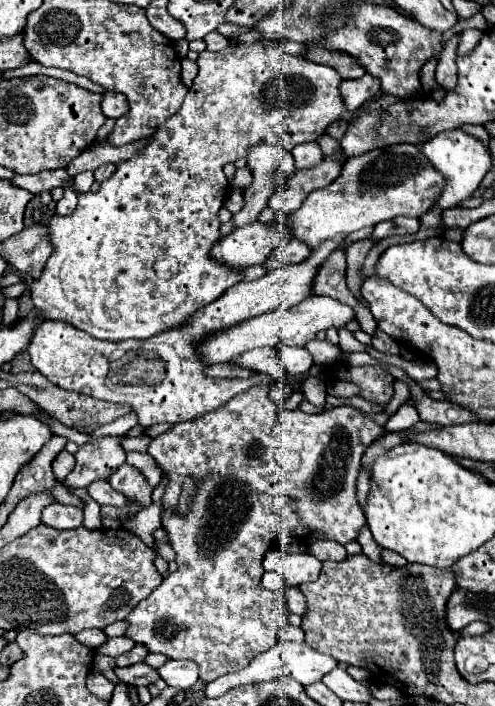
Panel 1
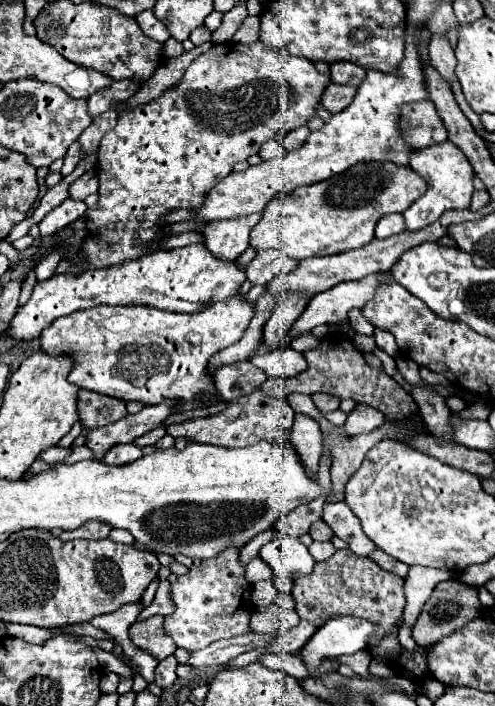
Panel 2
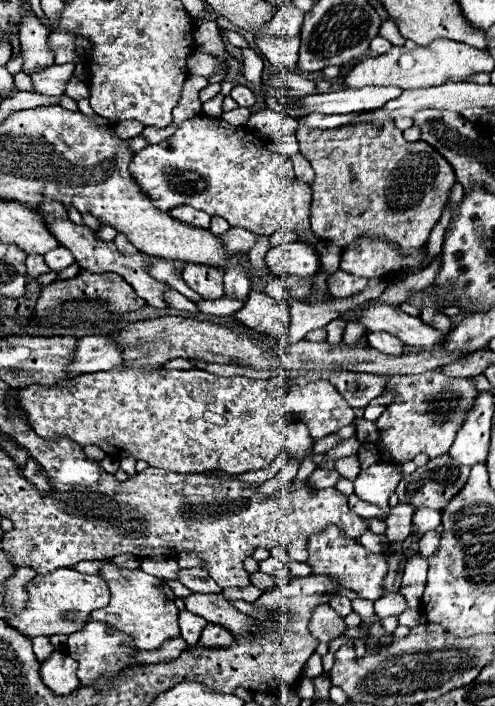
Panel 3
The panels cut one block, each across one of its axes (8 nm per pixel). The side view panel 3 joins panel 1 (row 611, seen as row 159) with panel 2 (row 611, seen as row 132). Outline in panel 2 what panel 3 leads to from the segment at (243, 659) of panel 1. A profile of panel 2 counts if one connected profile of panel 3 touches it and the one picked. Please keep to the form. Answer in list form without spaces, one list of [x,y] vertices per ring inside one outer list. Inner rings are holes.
[[[226,548],[212,560],[202,560],[198,568],[180,576],[170,596],[176,612],[164,616],[164,632],[176,642],[178,648],[188,652],[200,650],[220,638],[232,638],[250,632],[250,608],[252,608],[252,584],[244,578],[244,564],[238,560],[240,548]]]

